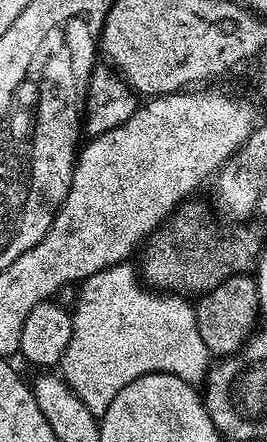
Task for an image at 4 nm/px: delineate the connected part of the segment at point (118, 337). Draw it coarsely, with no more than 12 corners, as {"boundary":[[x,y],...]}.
{"boundary":[[129,263],[80,282],[59,369],[97,418],[143,375],[201,383],[196,308]]}

